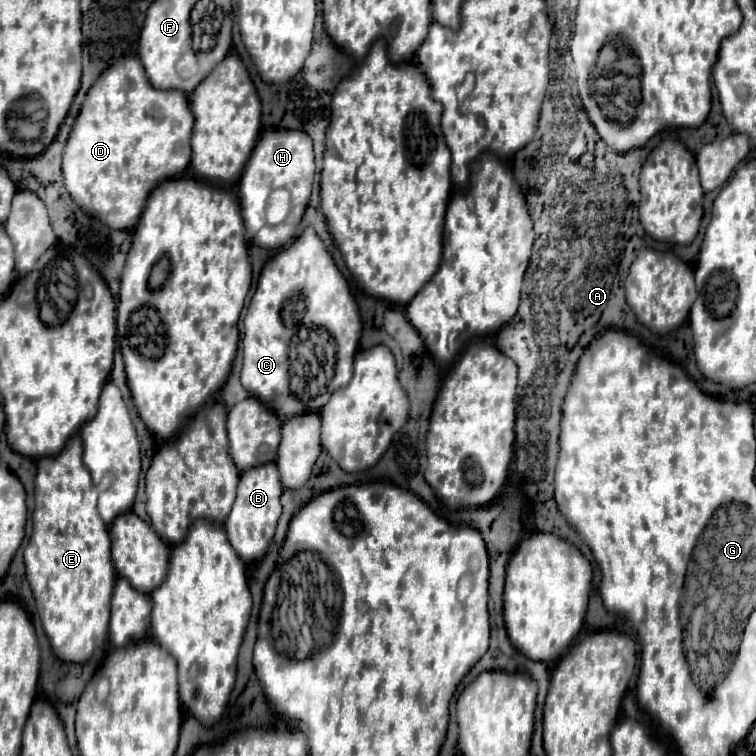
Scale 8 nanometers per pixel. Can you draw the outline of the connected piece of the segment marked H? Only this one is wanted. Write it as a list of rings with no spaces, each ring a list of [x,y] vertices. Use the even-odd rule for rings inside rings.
[[[271,129],[271,131],[262,132],[261,139],[257,141],[251,153],[251,159],[247,161],[241,181],[239,181],[239,203],[243,211],[247,239],[251,243],[265,249],[275,249],[275,247],[285,245],[293,237],[295,227],[301,221],[301,215],[309,203],[313,175],[315,175],[313,143],[305,131]],[[277,189],[285,189],[289,193],[289,213],[281,223],[271,225],[267,221],[269,197]]]

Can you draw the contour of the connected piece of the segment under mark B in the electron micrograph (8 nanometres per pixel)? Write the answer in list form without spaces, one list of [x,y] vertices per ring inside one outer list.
[[[273,461],[263,463],[259,467],[251,467],[241,473],[241,479],[237,485],[237,499],[225,521],[225,531],[227,531],[231,545],[235,547],[237,555],[245,563],[259,561],[265,555],[265,551],[275,535],[275,527],[277,527],[279,515],[281,515],[281,503],[279,503],[281,493],[283,493],[283,485],[281,485],[279,471]]]

